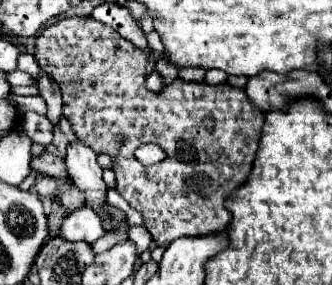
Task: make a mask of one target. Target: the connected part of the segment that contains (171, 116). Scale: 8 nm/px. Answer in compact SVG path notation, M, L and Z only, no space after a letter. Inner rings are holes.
M66 17L46 27L36 37L34 55L44 73L52 75L58 83L64 97L64 115L72 121L78 139L96 153L112 157L118 193L144 217L144 225L158 245L168 245L184 235L218 233L226 227L232 213L224 203L248 179L264 127L264 111L248 99L244 89L230 87L228 83L210 85L206 81L184 81L178 77L158 93L148 91L146 67L152 51L148 47L134 47L112 27L102 25L92 17ZM206 117L212 117L214 129L204 125ZM144 143L158 145L166 153L166 159L144 167L134 157L134 151Z

